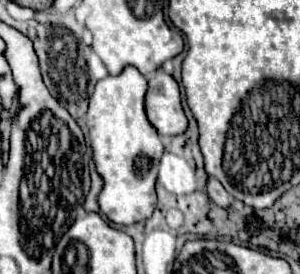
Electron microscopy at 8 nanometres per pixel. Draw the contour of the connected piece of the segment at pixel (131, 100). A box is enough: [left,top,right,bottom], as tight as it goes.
[87,66,163,226]

